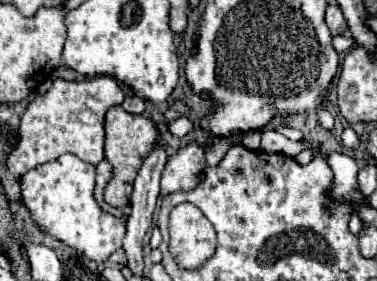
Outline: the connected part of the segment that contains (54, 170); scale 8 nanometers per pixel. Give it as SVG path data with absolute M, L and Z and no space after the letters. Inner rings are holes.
M64 154L62 158L42 164L20 178L22 186L22 200L24 206L30 210L34 222L52 238L60 240L62 244L80 250L86 258L104 262L110 254L122 248L124 238L124 224L120 218L100 210L94 200L94 176L96 166L74 158L72 154ZM94 220L102 220L94 232Z

